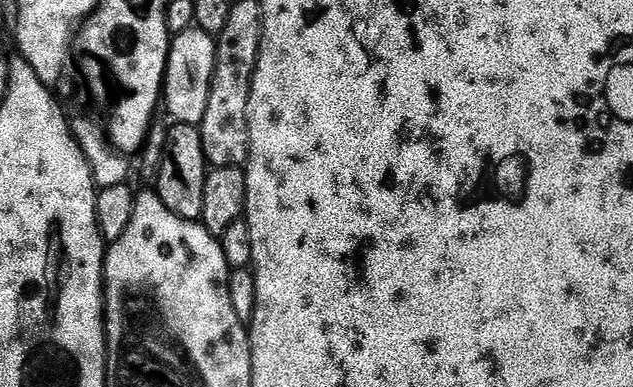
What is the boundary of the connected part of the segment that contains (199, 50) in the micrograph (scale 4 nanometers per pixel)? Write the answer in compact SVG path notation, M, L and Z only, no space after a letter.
M195 27L177 33L171 38L168 46L168 66L164 72L162 105L163 108L168 108L168 113L173 117L171 119L173 122L197 127L202 123L202 119L206 115L210 91L212 90L212 76L216 66L216 43L217 38L213 34Z

